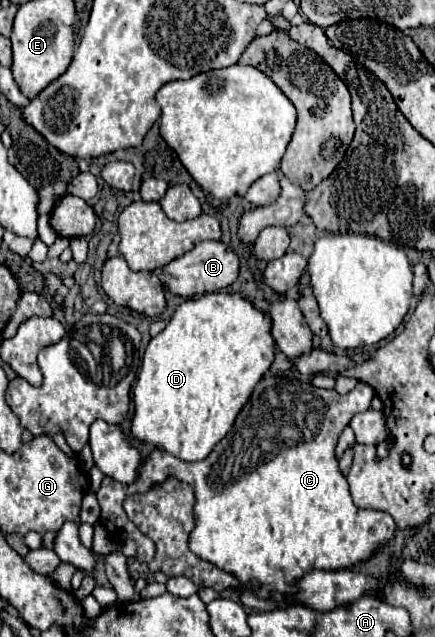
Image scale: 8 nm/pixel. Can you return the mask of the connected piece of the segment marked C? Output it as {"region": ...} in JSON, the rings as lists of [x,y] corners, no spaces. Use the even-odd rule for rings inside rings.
{"region":[[[264,376],[254,388],[242,412],[238,414],[232,430],[214,446],[208,458],[200,462],[184,462],[158,448],[140,466],[136,482],[120,484],[104,476],[102,486],[96,492],[96,498],[102,508],[100,524],[116,542],[122,542],[126,538],[134,540],[138,546],[140,562],[150,562],[156,552],[154,542],[130,522],[122,508],[122,502],[126,496],[152,490],[152,486],[156,486],[156,478],[164,480],[174,476],[180,482],[190,484],[196,494],[196,526],[190,534],[190,550],[202,560],[208,560],[220,570],[238,578],[240,590],[248,590],[264,600],[270,598],[274,592],[288,596],[298,592],[296,582],[312,570],[344,570],[358,562],[364,562],[372,558],[372,554],[386,542],[394,540],[396,522],[386,512],[362,510],[354,506],[348,480],[338,468],[336,444],[338,436],[352,420],[352,414],[370,410],[372,398],[374,390],[364,382],[358,382],[354,390],[340,396],[336,390],[322,390],[312,386],[310,382],[302,382],[296,378]],[[252,580],[256,580],[260,588],[254,590]]]}

